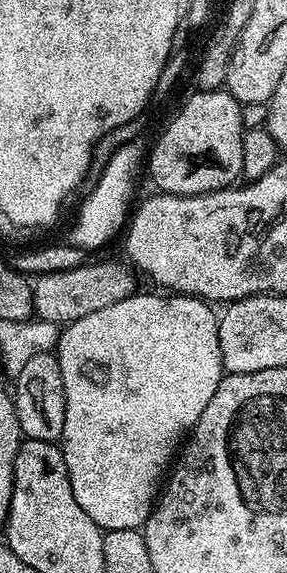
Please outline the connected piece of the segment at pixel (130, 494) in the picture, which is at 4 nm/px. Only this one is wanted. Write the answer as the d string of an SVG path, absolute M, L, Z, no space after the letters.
M176 293L141 294L128 295L123 301L115 301L115 305L107 305L107 309L99 309L99 313L90 313L88 317L79 317L79 321L68 324L62 330L55 352L59 369L63 373L63 389L65 390L65 420L59 446L65 458L67 473L71 477L71 489L75 493L75 501L83 505L83 513L87 513L87 517L91 517L91 521L95 521L97 526L105 531L140 528L148 519L158 498L159 488L179 448L186 442L189 432L199 421L203 409L207 409L207 401L215 397L215 389L223 374L217 332L218 316L215 313L213 315L214 308L206 300Z

